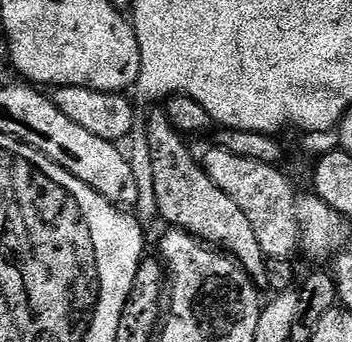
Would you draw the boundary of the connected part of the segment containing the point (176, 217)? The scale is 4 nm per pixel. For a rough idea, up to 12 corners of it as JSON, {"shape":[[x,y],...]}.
{"shape":[[159,109],[147,119],[151,191],[172,228],[267,287],[267,255]]}

